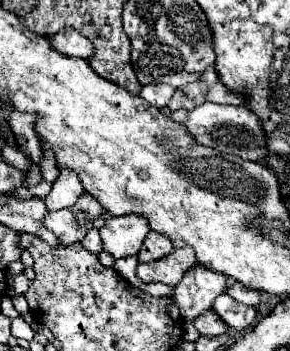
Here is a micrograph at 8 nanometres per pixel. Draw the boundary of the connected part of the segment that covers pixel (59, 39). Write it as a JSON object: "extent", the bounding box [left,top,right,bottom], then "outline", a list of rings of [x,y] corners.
{"extent":[51,30,93,58],"outline":[[[61,30],[55,36],[51,36],[51,44],[67,56],[75,56],[75,58],[91,58],[93,56],[93,42],[87,40],[81,32],[77,30]]]}

